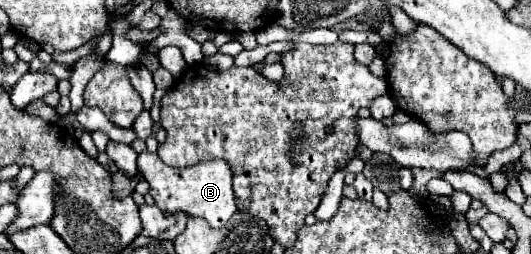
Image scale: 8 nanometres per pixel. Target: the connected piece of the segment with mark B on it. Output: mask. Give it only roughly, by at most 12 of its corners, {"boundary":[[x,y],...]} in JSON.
{"boundary":[[138,154],[156,206],[222,228],[238,210],[224,160]]}

